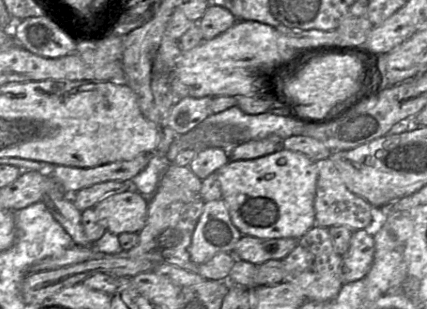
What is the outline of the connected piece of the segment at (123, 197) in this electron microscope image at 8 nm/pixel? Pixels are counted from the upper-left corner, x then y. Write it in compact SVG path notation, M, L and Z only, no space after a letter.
M134 188L109 194L93 208L105 229L119 235L138 233L147 219L148 199Z

